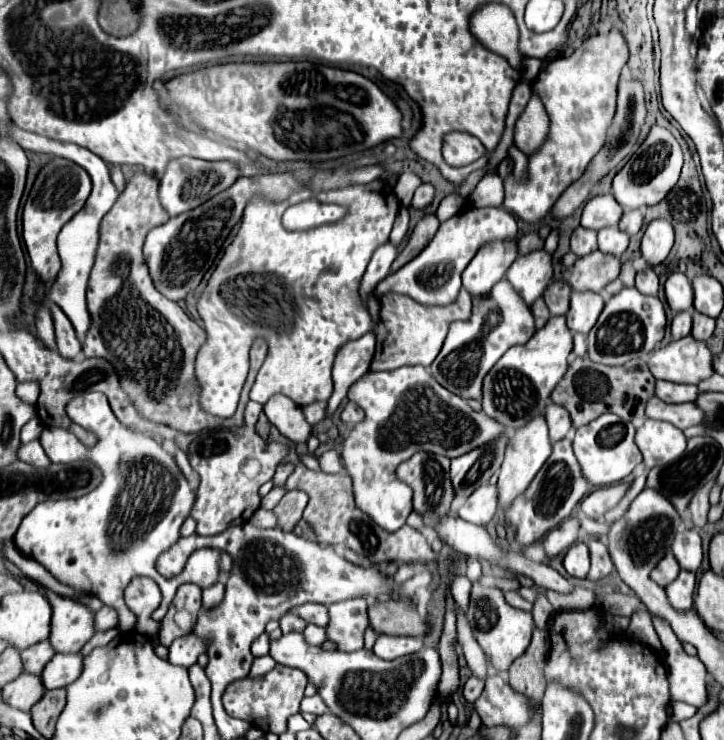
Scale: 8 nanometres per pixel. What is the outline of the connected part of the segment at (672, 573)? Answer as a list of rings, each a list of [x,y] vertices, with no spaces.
[[[668,552],[660,562],[658,562],[658,566],[652,570],[652,574],[650,574],[650,578],[658,584],[658,586],[668,586],[670,582],[674,582],[674,578],[678,576],[678,572],[680,572],[680,566],[678,566],[678,562],[676,562],[676,558]]]

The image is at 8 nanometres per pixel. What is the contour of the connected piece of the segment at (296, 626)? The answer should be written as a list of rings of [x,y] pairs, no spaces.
[[[286,614],[282,620],[280,620],[280,628],[282,628],[282,632],[284,634],[288,634],[288,632],[302,632],[304,628],[306,628],[306,622],[302,620],[302,618],[298,618],[296,614]]]

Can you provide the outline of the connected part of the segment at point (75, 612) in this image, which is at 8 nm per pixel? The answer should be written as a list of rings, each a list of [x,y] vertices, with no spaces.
[[[4,559],[8,572],[16,578],[27,579],[41,587],[46,598],[52,604],[52,622],[50,622],[50,644],[56,652],[74,654],[94,636],[94,612],[86,606],[80,606],[68,598],[62,598],[39,582],[26,576],[10,561]]]

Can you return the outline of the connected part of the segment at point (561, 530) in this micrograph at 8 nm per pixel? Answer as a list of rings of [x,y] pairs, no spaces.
[[[578,518],[564,520],[558,528],[554,528],[550,534],[546,534],[546,538],[542,540],[542,546],[544,546],[546,554],[556,556],[556,554],[568,550],[576,542],[578,530],[580,530],[580,520]]]

